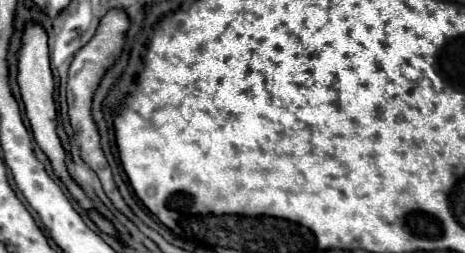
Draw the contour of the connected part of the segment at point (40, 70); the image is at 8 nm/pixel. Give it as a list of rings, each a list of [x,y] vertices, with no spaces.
[[[29,21],[25,23],[25,29],[23,29],[23,35],[21,35],[21,49],[17,51],[17,85],[19,85],[19,91],[21,91],[21,99],[23,99],[23,105],[25,105],[25,115],[31,123],[31,131],[33,131],[33,137],[35,141],[39,143],[39,147],[47,153],[47,157],[51,159],[53,163],[53,171],[55,175],[67,185],[67,189],[73,193],[73,197],[81,203],[83,209],[89,211],[91,219],[97,223],[97,227],[109,235],[115,235],[115,229],[113,225],[97,213],[97,209],[93,207],[93,203],[89,201],[89,197],[79,189],[79,185],[69,177],[67,173],[67,167],[65,167],[65,151],[61,147],[61,141],[57,137],[57,111],[55,111],[55,101],[53,101],[53,75],[51,75],[51,69],[49,69],[49,53],[47,53],[47,31],[35,23],[35,21]]]

